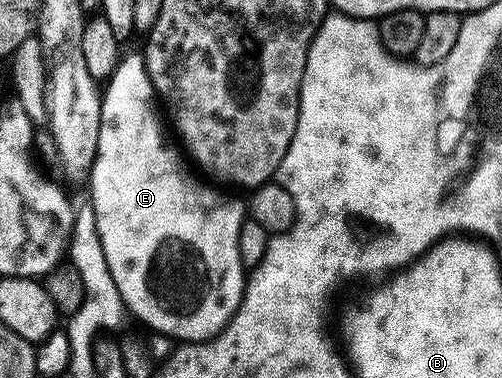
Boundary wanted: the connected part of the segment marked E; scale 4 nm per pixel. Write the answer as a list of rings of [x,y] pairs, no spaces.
[[[124,52],[119,59],[119,65],[111,72],[111,76],[109,80],[106,82],[107,90],[102,90],[101,100],[99,102],[99,114],[101,115],[101,127],[99,128],[99,138],[97,139],[97,151],[95,152],[95,161],[91,164],[91,171],[89,174],[89,180],[91,180],[91,198],[89,198],[89,204],[91,206],[91,210],[95,213],[95,222],[97,223],[97,235],[101,239],[101,247],[105,251],[105,263],[109,263],[109,275],[113,275],[113,283],[117,283],[117,291],[121,295],[121,299],[123,300],[126,312],[128,314],[131,313],[136,317],[139,321],[144,321],[145,324],[148,325],[149,328],[152,329],[155,333],[164,333],[167,337],[172,337],[173,340],[179,341],[178,343],[206,343],[216,337],[219,336],[220,333],[226,329],[227,325],[230,324],[232,317],[234,317],[235,312],[239,309],[239,304],[243,302],[243,291],[245,288],[245,270],[243,264],[241,263],[241,254],[239,254],[239,232],[241,231],[241,227],[243,226],[243,222],[245,220],[245,205],[238,201],[235,197],[230,197],[230,192],[220,191],[218,188],[212,187],[206,180],[198,181],[197,178],[191,174],[192,166],[188,164],[185,160],[184,154],[180,152],[178,148],[174,149],[173,146],[170,145],[169,142],[163,138],[163,121],[164,118],[161,116],[159,118],[159,113],[155,110],[156,102],[153,98],[156,96],[155,88],[153,87],[153,83],[149,79],[149,75],[147,74],[147,63],[142,52],[139,53],[127,53]]]

